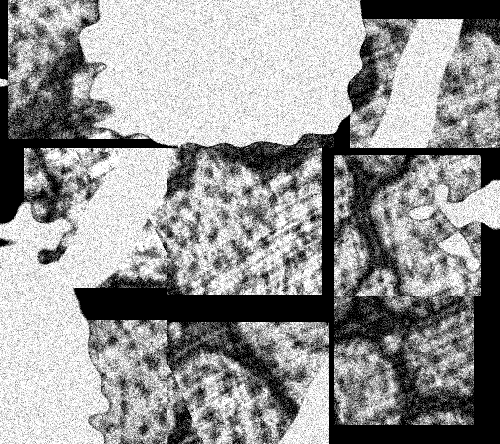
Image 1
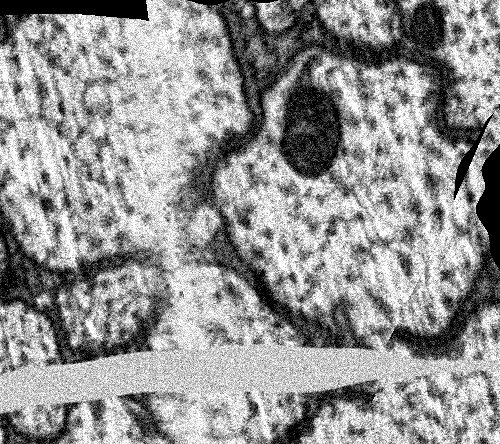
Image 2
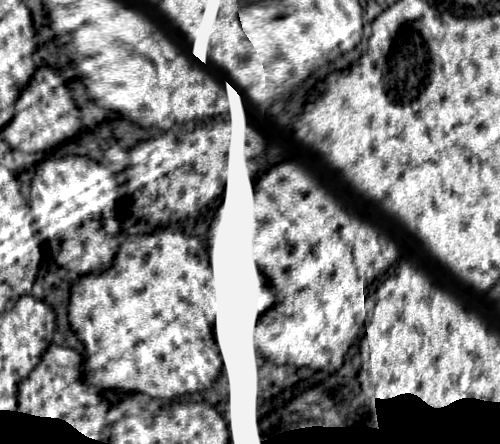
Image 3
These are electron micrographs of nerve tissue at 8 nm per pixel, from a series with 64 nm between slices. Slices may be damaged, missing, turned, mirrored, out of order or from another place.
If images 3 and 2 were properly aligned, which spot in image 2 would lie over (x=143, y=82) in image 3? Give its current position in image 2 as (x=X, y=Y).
(x=50, y=232)

